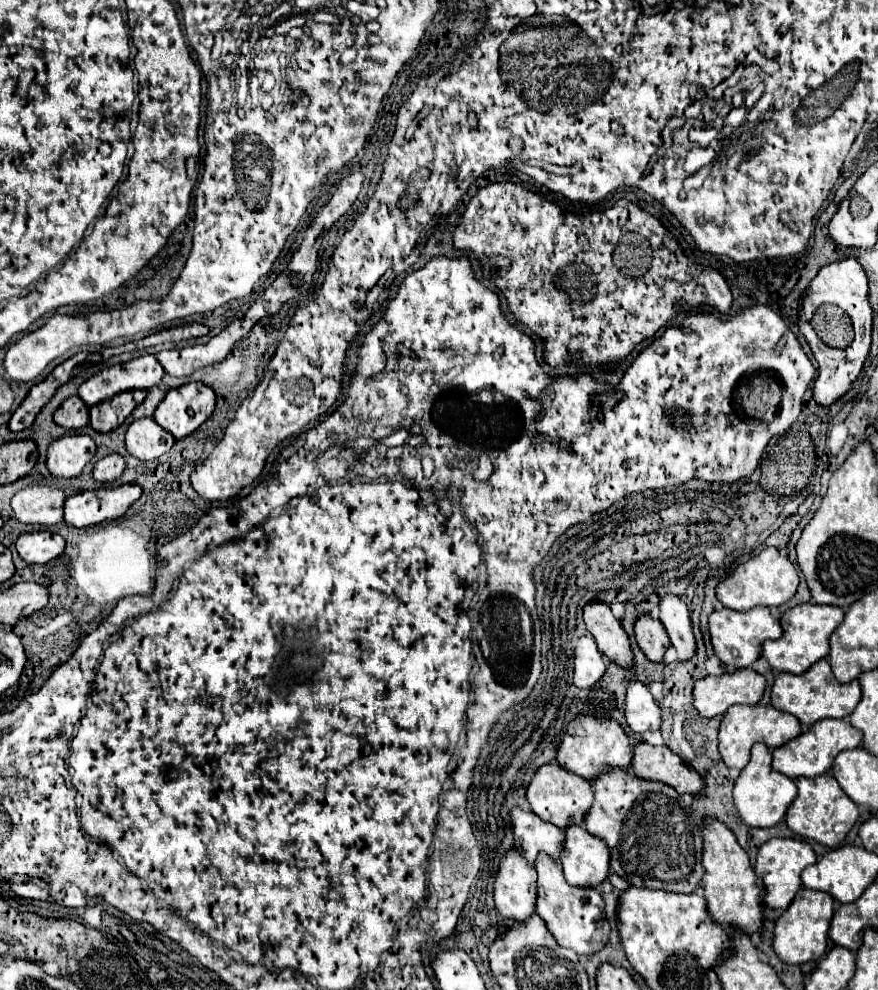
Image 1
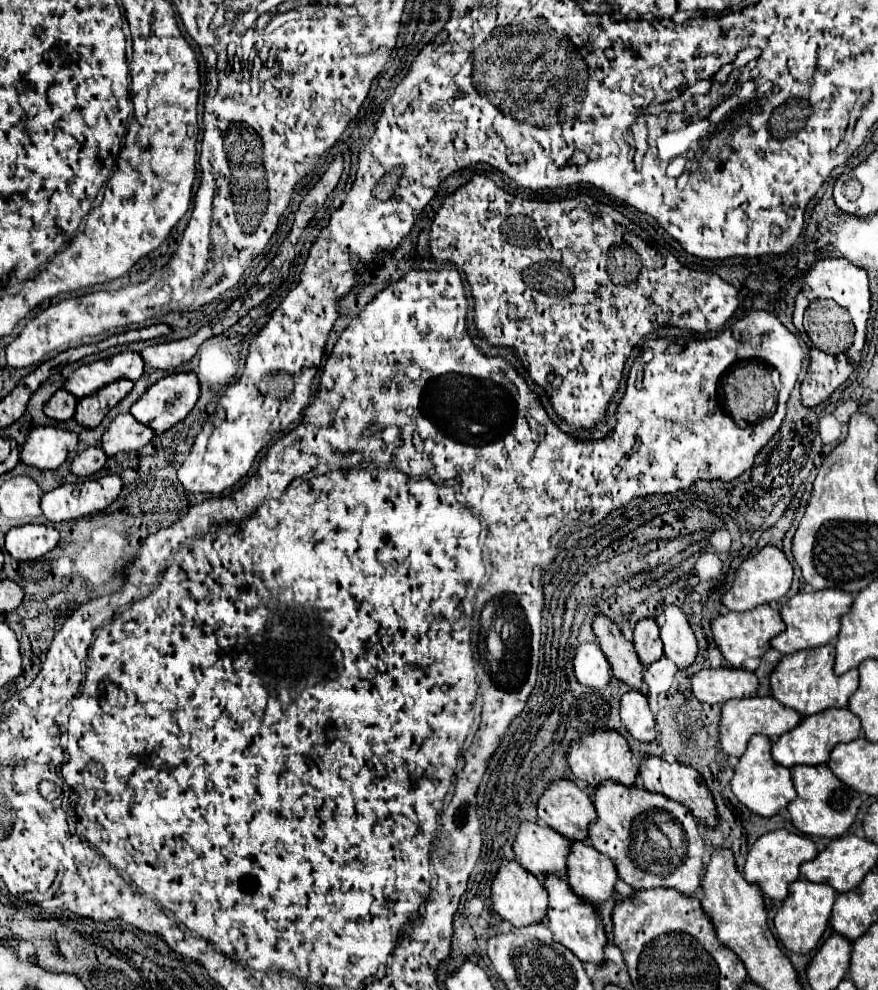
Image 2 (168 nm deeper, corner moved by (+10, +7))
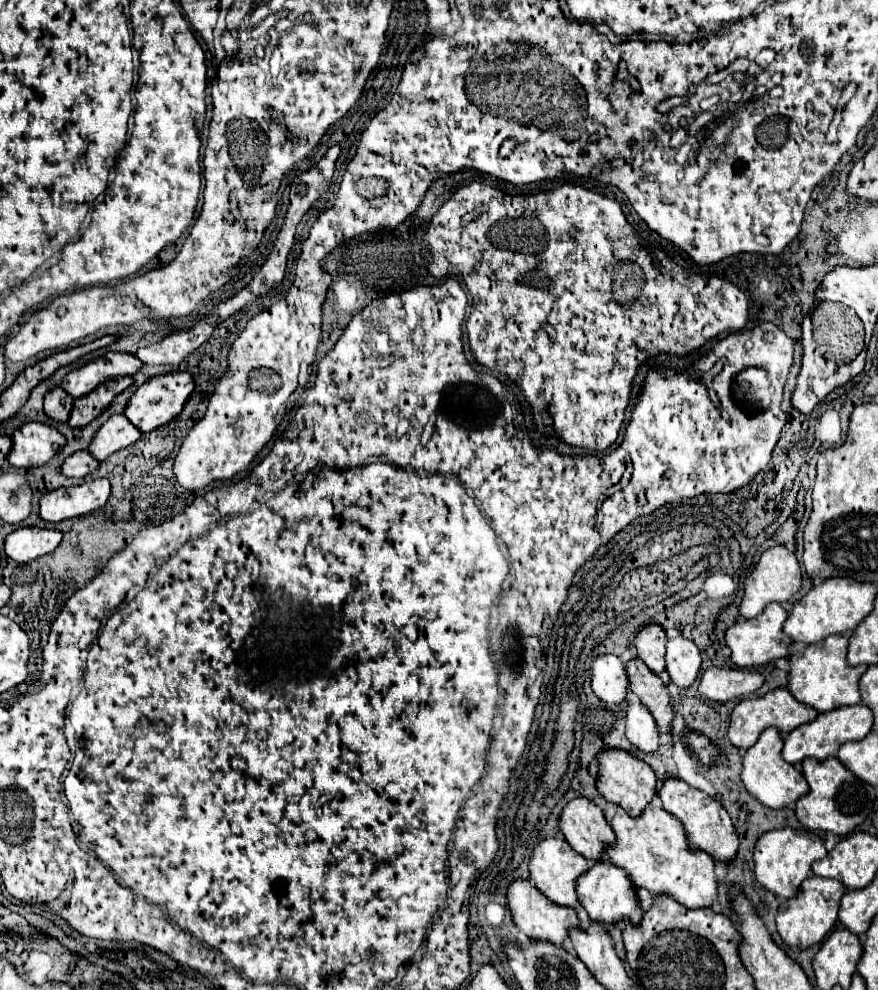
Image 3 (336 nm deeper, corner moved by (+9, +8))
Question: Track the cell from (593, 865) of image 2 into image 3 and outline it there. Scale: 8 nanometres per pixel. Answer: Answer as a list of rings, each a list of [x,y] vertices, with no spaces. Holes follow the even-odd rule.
[[[608,861],[594,863],[584,875],[578,877],[576,891],[578,891],[578,899],[580,899],[582,907],[590,915],[590,921],[594,921],[598,925],[616,925],[624,919],[628,919],[632,925],[638,925],[642,921],[644,911],[638,905],[636,887],[632,885],[626,871],[618,869],[614,863],[608,863]]]

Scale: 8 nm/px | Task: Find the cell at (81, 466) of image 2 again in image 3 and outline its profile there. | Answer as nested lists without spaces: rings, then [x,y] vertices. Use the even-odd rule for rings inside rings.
[[[76,451],[60,465],[60,471],[66,477],[86,477],[96,469],[98,469],[98,461],[88,451]]]

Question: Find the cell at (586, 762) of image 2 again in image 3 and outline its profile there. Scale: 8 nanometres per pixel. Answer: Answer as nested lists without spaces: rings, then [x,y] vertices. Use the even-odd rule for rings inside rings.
[[[606,749],[598,755],[598,791],[610,803],[622,807],[630,817],[638,817],[658,793],[656,775],[648,763],[642,763],[630,753],[620,749]]]

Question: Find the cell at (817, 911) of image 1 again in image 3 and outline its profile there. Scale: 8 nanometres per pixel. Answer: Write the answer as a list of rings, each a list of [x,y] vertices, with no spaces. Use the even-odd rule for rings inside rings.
[[[816,875],[808,877],[798,889],[798,893],[786,901],[786,907],[778,909],[776,927],[782,941],[794,949],[808,949],[820,943],[834,929],[838,921],[838,909],[840,909],[840,899],[844,891],[846,887],[838,879],[824,879]]]

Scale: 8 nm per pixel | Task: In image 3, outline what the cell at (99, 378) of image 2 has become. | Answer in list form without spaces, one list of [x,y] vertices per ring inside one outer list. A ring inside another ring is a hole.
[[[108,351],[106,355],[70,371],[62,381],[62,389],[66,389],[74,399],[78,399],[88,395],[94,387],[98,387],[106,379],[120,375],[134,375],[140,371],[140,367],[142,363],[136,355]]]

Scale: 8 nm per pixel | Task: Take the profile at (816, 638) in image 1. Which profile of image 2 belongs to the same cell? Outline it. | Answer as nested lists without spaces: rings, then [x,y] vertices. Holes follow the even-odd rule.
[[[825,590],[825,592],[795,594],[781,606],[781,618],[787,624],[787,630],[771,640],[771,648],[785,656],[785,654],[793,654],[799,650],[807,650],[807,648],[815,648],[815,646],[833,642],[839,632],[839,616],[849,610],[851,602],[853,602],[853,596],[849,592]]]

